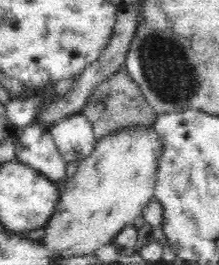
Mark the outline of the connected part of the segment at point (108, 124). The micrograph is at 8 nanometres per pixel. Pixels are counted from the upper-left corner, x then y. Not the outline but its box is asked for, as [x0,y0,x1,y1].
[80,65,157,141]

